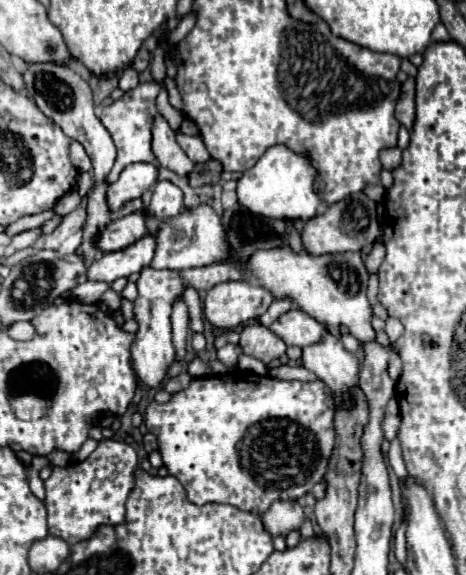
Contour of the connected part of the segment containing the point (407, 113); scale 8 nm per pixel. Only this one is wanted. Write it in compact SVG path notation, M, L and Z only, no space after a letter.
M408 78L402 84L402 92L400 92L400 98L396 104L396 118L406 128L412 128L412 120L414 120L414 78Z

